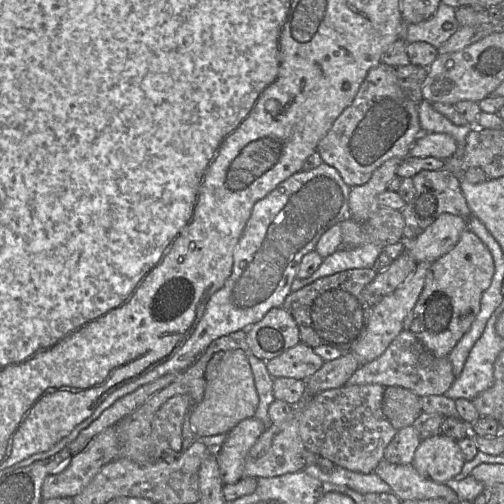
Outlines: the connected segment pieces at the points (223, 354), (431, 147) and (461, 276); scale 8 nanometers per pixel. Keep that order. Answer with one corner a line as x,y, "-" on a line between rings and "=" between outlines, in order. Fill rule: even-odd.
240,349
221,351
209,361
203,400
191,414
191,427
197,437
227,434
245,419
255,416
259,405
254,375
248,356
=
422,133
411,148
410,156
447,160
457,150
455,139
445,133
=
466,229
452,250
431,263
423,290
412,312
406,317
403,330
415,335
435,356
447,357
476,319
481,297
491,284
494,269
489,249
475,233

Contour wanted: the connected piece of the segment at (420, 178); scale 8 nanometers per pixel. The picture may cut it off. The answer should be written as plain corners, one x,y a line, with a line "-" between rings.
445,169
423,170
413,176
412,180
415,195
401,210
405,221
402,241
413,241
438,217
444,214
460,216
468,223
472,216
471,210
462,192
459,179
452,172

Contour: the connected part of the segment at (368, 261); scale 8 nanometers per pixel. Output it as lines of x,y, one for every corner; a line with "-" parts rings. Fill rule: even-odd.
364,244
353,249
340,247
336,252
323,259
312,274
312,282
319,278
350,269
372,268
382,248
374,244

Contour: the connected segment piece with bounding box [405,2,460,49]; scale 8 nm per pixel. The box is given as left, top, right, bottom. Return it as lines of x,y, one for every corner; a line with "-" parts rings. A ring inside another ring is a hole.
441,2
431,18
417,24
407,25
405,41
407,43
427,42
438,49
460,28
455,17
455,10

